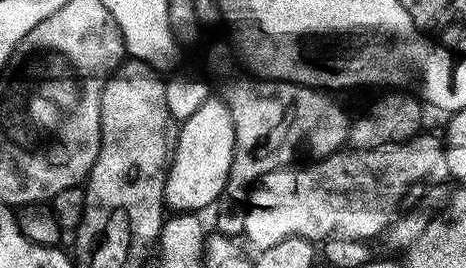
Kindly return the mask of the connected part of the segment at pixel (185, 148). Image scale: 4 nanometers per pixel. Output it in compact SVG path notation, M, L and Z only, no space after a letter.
M209 97L205 105L184 123L176 137L173 158L165 176L164 201L165 206L175 214L199 214L225 196L233 167L233 157L236 155L236 138L234 137L234 121L229 107L223 98Z

